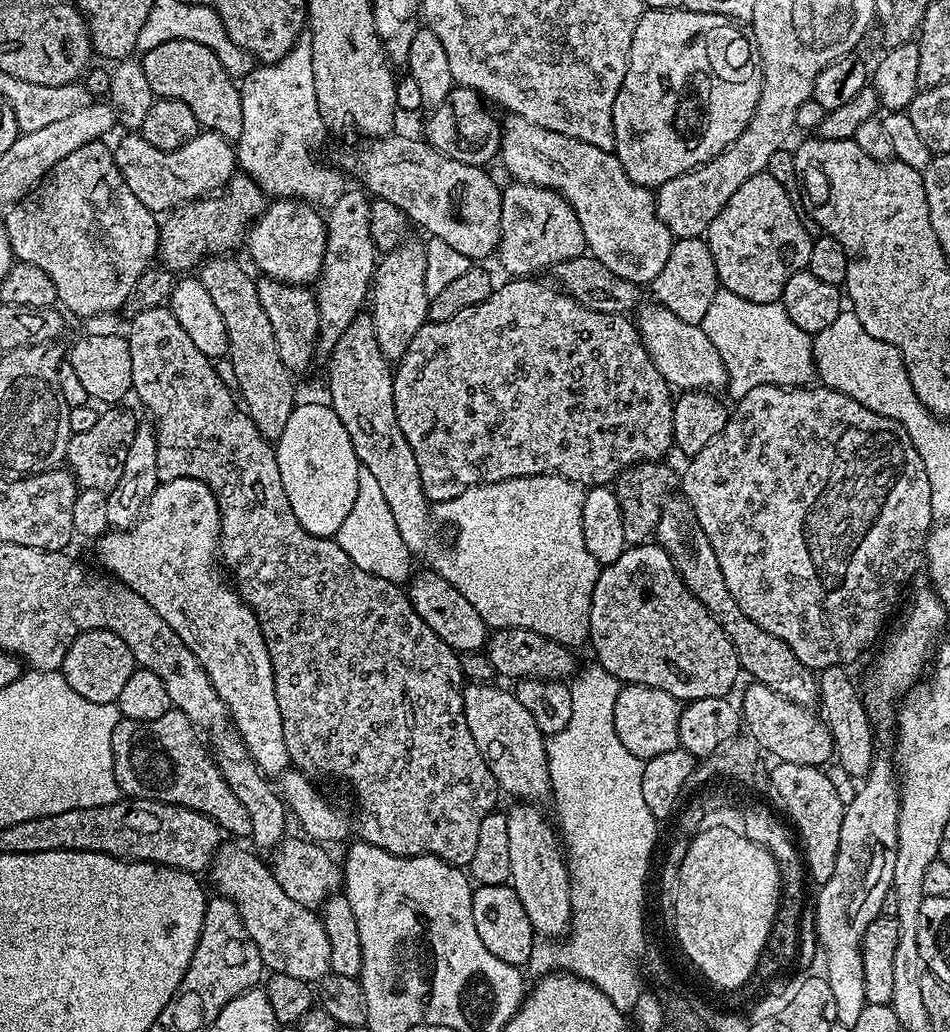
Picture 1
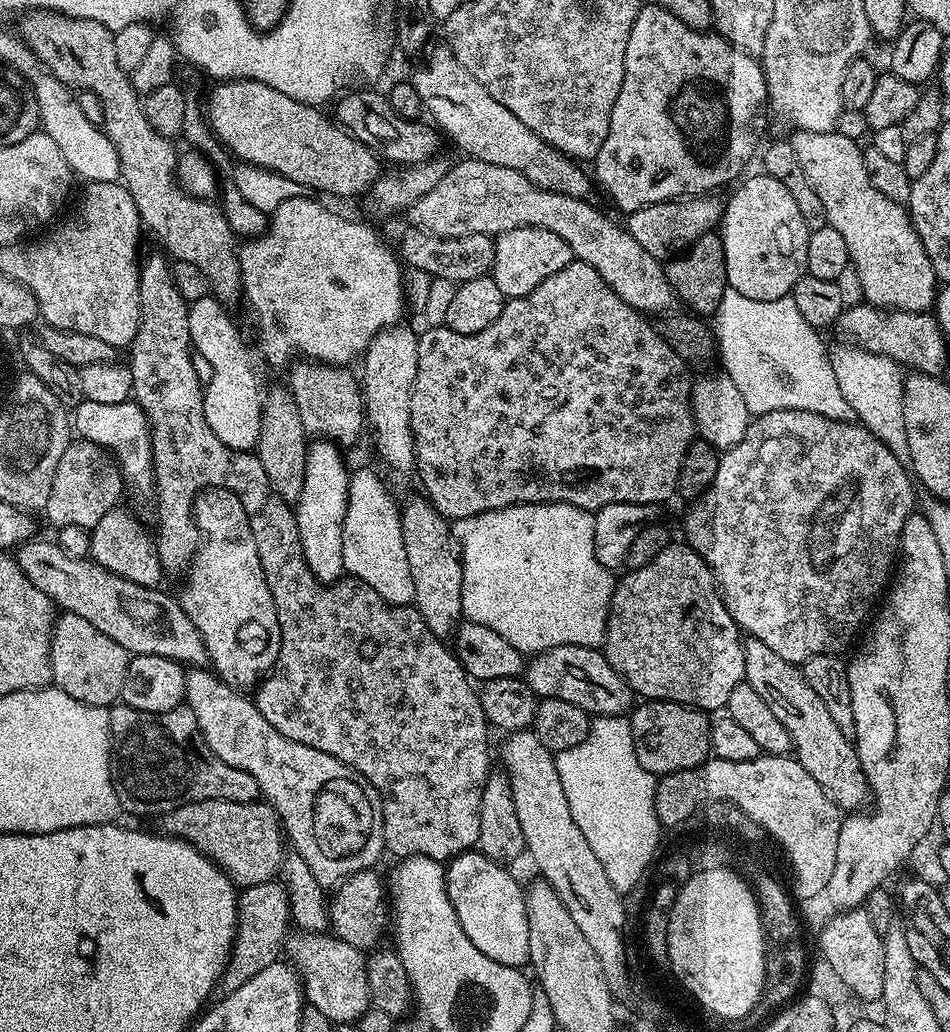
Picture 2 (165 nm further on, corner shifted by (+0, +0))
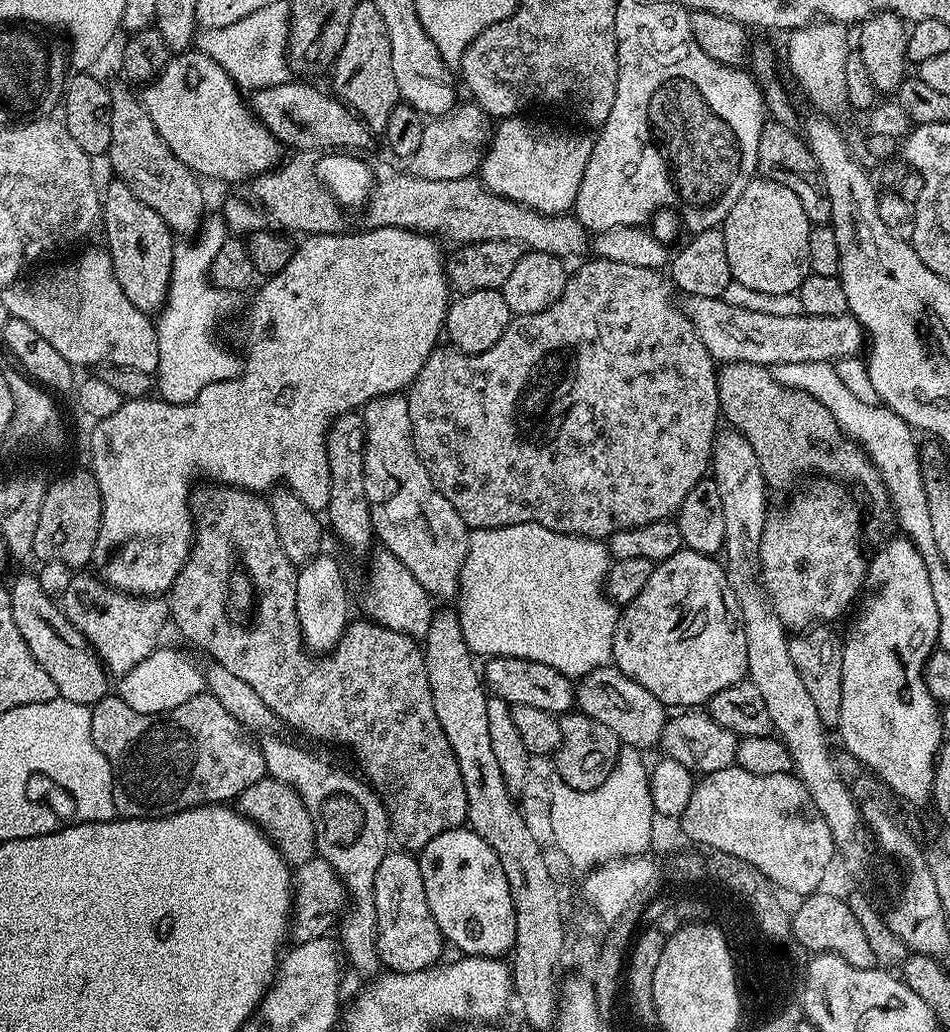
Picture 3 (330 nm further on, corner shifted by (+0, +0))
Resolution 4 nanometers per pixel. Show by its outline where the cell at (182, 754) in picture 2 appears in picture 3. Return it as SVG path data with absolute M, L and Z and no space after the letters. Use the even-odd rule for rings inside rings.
M207 690L162 714L138 714L138 710L130 710L118 694L102 697L91 705L91 709L90 730L98 750L102 750L106 762L110 762L116 811L129 820L157 820L185 812L188 808L201 808L203 804L232 802L248 787L254 786L254 782L268 775L266 758L259 743L244 737L247 735L240 723L230 718L222 702Z

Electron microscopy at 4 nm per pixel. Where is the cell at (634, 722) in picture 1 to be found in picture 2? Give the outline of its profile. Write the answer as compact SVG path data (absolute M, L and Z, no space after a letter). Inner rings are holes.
M644 700L631 709L634 754L647 772L659 778L671 772L696 768L709 759L710 720L701 709L675 704L673 700Z

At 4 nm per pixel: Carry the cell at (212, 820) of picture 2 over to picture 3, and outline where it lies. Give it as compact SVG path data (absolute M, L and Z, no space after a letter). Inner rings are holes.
M270 775L263 776L254 782L254 786L237 796L234 804L244 817L260 827L261 832L271 839L290 866L310 862L317 855L316 831L310 810L306 810L306 802L302 802L300 795L286 782L278 782Z

